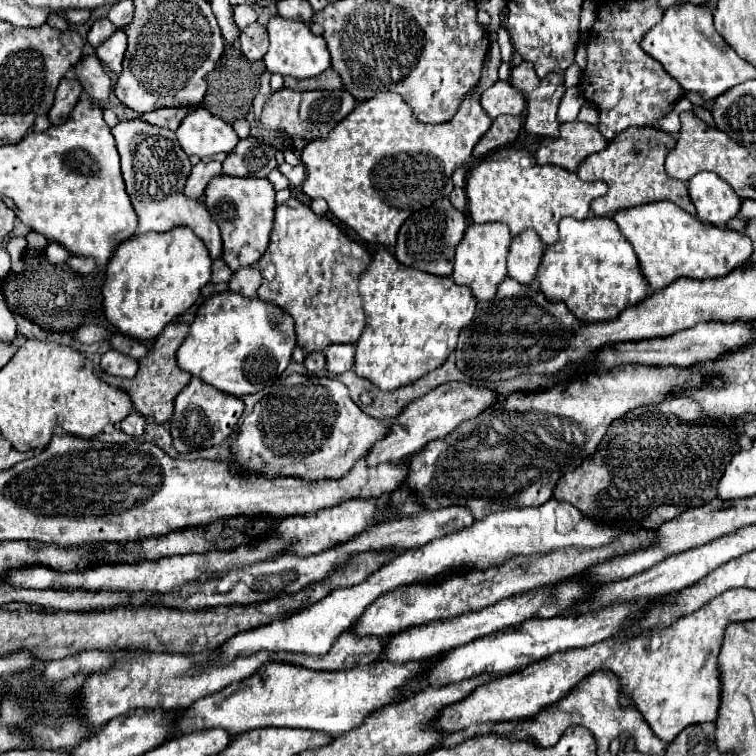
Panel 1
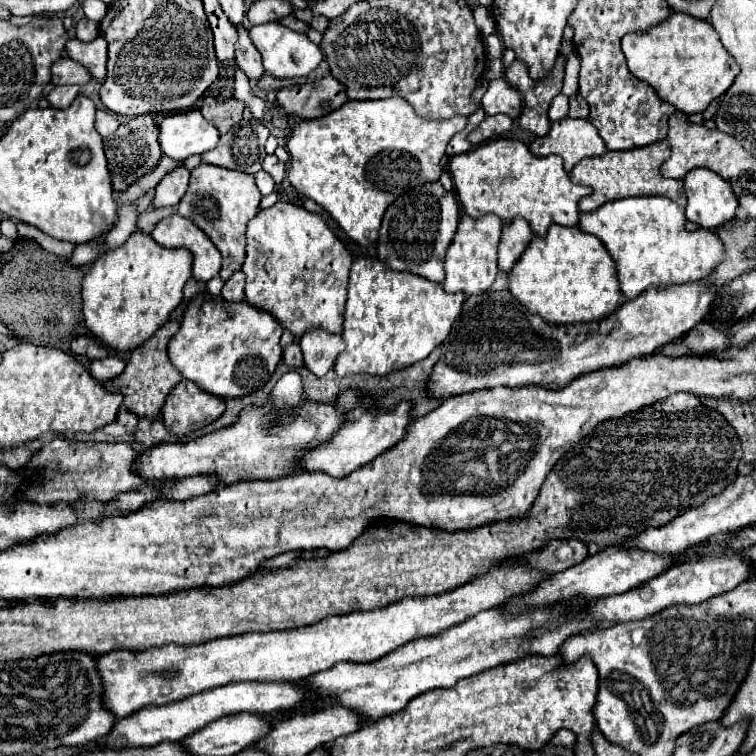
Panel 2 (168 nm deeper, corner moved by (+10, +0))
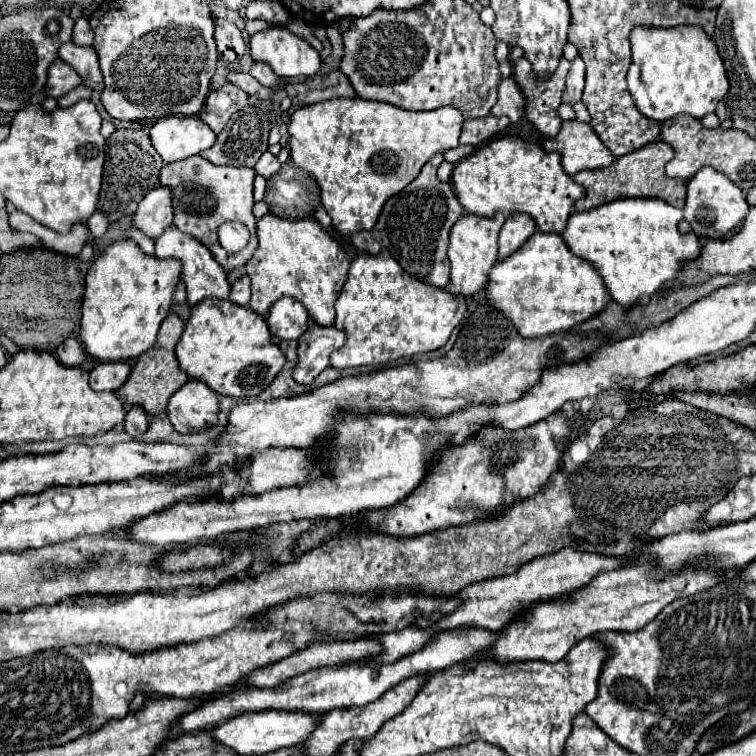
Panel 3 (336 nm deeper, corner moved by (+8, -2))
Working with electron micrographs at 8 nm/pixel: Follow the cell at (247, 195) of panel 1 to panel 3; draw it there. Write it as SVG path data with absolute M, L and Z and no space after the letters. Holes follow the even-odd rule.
M200 155L188 157L184 161L168 163L168 165L164 165L164 169L160 173L160 183L170 185L174 189L174 225L184 233L194 235L200 243L204 243L214 253L214 259L226 271L234 271L238 267L244 267L250 261L250 257L258 245L258 241L256 241L256 217L252 213L254 175L256 175L254 169L220 167L220 165L206 161ZM226 221L242 221L250 231L248 245L234 255L230 255L218 241L218 227Z

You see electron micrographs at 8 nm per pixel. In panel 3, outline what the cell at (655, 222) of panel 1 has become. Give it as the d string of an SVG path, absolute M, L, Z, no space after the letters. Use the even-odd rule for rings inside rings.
M618 199L592 211L574 211L568 219L566 229L562 231L562 237L572 253L588 259L598 269L614 301L624 307L632 307L642 295L652 297L654 293L662 291L662 287L672 285L682 273L682 263L698 259L698 253L702 251L700 237L696 233L680 233L680 217L682 209L672 207L662 199Z

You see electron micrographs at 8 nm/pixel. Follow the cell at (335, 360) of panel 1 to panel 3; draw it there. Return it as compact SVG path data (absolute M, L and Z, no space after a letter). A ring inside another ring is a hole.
M310 319L306 333L298 339L298 343L294 381L310 385L326 367L330 367L330 353L346 343L346 335L336 327L322 327Z

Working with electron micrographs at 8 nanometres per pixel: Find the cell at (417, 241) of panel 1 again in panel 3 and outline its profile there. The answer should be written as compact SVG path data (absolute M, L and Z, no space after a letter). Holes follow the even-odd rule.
M442 153L434 155L426 163L426 167L422 167L420 175L406 189L402 189L402 193L386 201L382 215L372 231L362 231L352 235L354 247L370 255L378 255L382 249L390 251L390 255L400 263L400 267L406 273L434 287L448 285L448 277L450 277L450 261L446 257L448 233L464 211L454 195L452 185L442 183L436 177L438 165L442 161L444 161Z

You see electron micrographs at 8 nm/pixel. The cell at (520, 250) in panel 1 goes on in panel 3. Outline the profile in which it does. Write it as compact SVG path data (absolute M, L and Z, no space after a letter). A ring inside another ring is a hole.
M512 213L508 215L500 239L498 239L498 257L510 257L514 251L518 251L536 231L536 223L526 213Z

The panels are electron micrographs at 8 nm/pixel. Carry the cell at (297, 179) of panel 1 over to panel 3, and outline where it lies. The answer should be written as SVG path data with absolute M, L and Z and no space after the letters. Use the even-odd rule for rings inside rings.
M264 153L262 157L260 157L260 161L254 165L254 171L258 173L258 175L262 175L262 177L266 177L266 179L270 179L274 173L278 173L278 169L280 169L280 161L272 155L272 153Z

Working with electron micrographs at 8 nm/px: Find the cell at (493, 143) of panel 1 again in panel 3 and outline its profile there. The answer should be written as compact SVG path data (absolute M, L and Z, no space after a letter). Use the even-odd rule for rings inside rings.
M486 115L486 117L480 117L480 119L466 119L464 127L462 127L460 143L478 147L478 145L486 143L488 139L492 139L494 135L502 133L508 125L510 125L508 117Z

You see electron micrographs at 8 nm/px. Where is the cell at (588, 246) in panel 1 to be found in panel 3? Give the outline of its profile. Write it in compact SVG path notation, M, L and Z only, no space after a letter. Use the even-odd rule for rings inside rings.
M536 231L516 253L500 259L486 285L488 303L514 321L522 337L542 337L572 327L598 315L610 301L606 283L590 261L572 255L558 233Z

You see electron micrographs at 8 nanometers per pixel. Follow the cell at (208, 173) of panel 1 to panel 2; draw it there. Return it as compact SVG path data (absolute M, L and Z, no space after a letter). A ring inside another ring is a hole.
M178 167L172 173L164 175L162 181L156 187L156 195L152 199L152 207L162 209L162 207L178 205L178 201L182 199L182 195L188 189L188 179L190 179L190 171L184 169L184 167Z

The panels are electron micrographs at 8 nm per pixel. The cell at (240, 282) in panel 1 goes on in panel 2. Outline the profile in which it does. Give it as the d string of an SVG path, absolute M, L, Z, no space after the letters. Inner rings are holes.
M236 271L222 287L222 297L226 301L244 301L244 273Z

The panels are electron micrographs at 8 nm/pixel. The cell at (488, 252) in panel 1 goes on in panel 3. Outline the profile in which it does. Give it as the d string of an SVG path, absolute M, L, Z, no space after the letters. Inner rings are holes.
M496 213L492 219L488 217L476 217L476 215L464 215L458 219L458 225L450 231L450 247L448 247L448 259L450 259L450 283L448 291L454 295L476 295L486 287L486 279L490 277L490 269L498 261L498 233L504 225L504 215Z

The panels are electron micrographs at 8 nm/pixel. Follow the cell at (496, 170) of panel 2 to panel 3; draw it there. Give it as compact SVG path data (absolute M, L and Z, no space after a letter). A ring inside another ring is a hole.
M510 135L484 143L472 155L458 161L452 171L452 185L468 213L494 217L498 211L522 211L536 221L542 233L562 233L574 203L586 195L586 191L564 173L558 153L542 153L540 145Z

